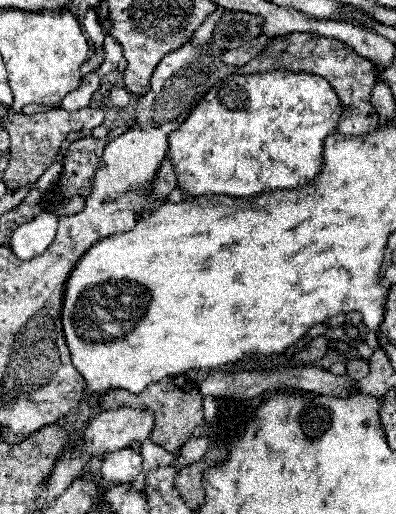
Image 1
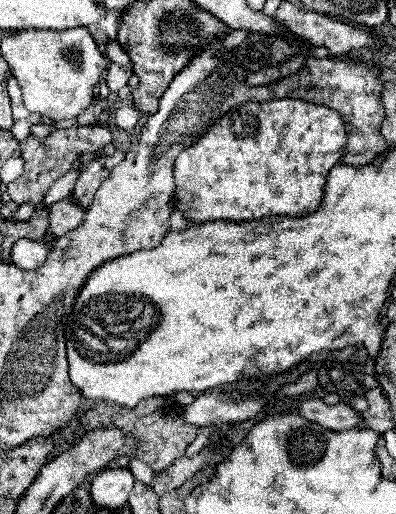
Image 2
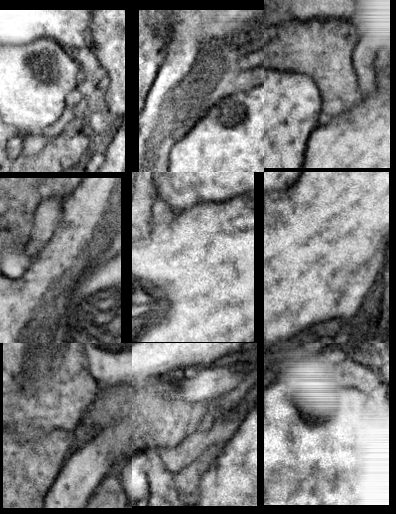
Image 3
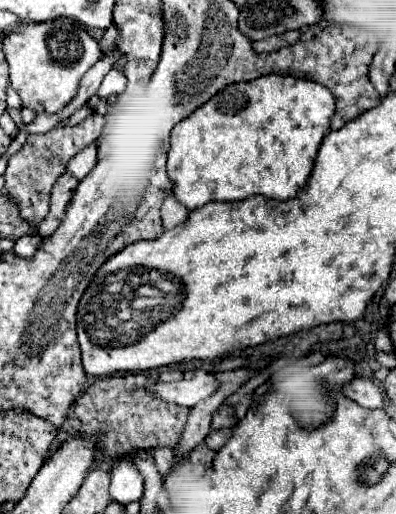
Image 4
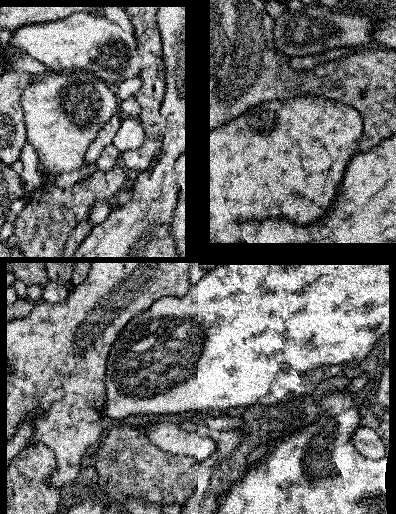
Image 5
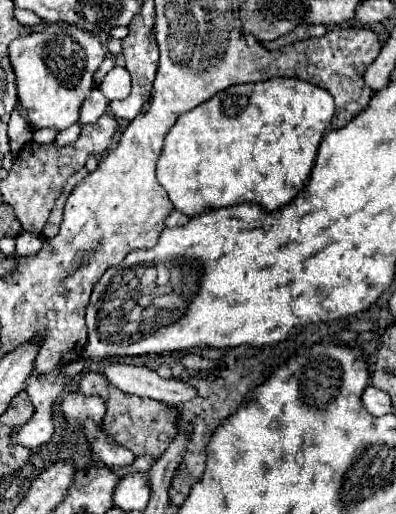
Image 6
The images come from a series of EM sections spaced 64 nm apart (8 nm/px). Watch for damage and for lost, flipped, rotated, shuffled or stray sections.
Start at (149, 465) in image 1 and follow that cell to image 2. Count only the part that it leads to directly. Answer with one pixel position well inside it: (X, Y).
(142, 475)

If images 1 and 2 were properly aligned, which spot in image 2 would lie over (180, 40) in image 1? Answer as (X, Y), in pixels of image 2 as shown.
(194, 62)

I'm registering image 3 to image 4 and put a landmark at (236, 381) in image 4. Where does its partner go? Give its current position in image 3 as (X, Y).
(237, 376)

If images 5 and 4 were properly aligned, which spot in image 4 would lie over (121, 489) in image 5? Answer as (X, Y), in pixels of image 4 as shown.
(102, 439)

